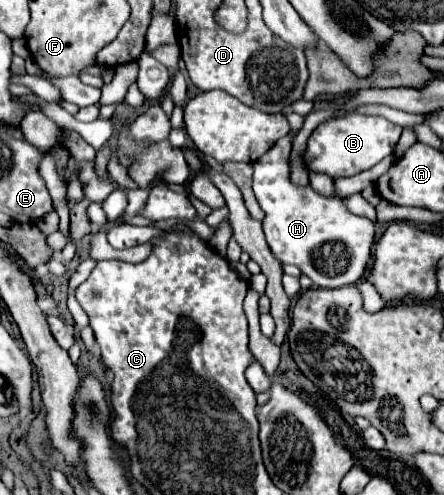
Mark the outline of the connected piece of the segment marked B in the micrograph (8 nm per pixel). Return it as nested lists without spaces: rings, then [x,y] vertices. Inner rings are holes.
[[[354,113],[342,119],[328,119],[320,123],[310,135],[304,161],[306,167],[312,171],[322,171],[330,177],[340,177],[340,175],[350,177],[360,171],[372,169],[384,157],[392,155],[400,135],[402,135],[402,127],[390,123],[384,117]]]

